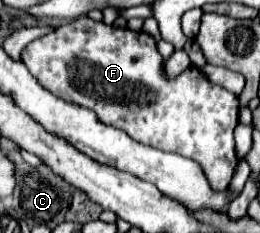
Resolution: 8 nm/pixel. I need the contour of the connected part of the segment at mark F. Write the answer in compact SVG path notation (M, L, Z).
M77 17L57 27L53 33L31 41L21 51L21 61L35 77L39 77L39 83L43 83L45 89L51 89L51 93L63 97L65 101L73 101L93 109L101 123L125 131L131 139L143 145L161 151L171 151L197 161L211 189L225 191L227 185L231 183L239 163L233 141L233 129L237 125L237 113L239 113L237 95L229 93L219 85L209 83L201 75L201 71L193 65L177 79L169 81L161 67L161 55L157 51L157 45L155 41L151 41L151 37L147 37L147 33L143 31L135 33L129 29L105 25L103 21L93 21L89 17Z

